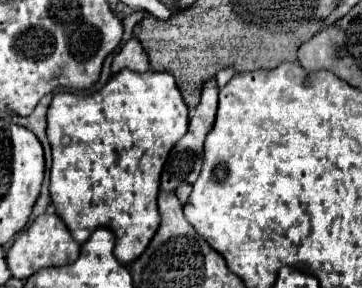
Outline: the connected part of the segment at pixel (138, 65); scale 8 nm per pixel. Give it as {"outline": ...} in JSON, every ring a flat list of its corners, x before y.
{"outline":[[130,38,122,50,114,56,114,62,112,62,112,72,120,72,120,70,134,70,134,72,146,72,150,68,148,64,148,56,142,48,142,44,138,42,138,38]]}

